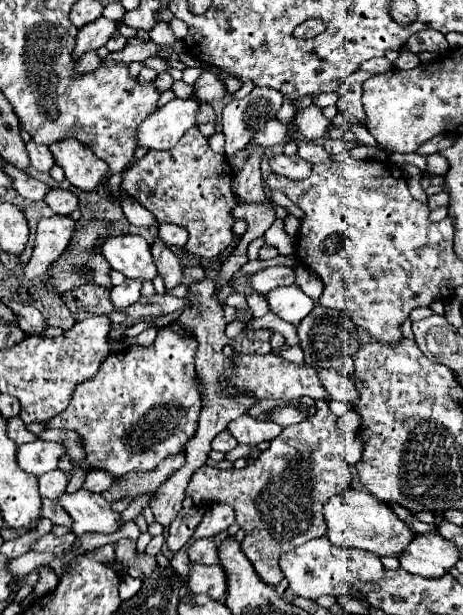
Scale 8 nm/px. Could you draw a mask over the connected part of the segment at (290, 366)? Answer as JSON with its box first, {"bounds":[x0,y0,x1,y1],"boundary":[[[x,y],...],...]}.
{"bounds":[233,355,329,401],"boundary":[[[239,355],[235,361],[235,377],[233,383],[243,389],[251,391],[257,401],[263,399],[285,399],[285,401],[297,401],[299,397],[311,397],[311,399],[329,399],[325,389],[319,383],[317,371],[305,363],[289,363],[283,357],[277,355]]]}

